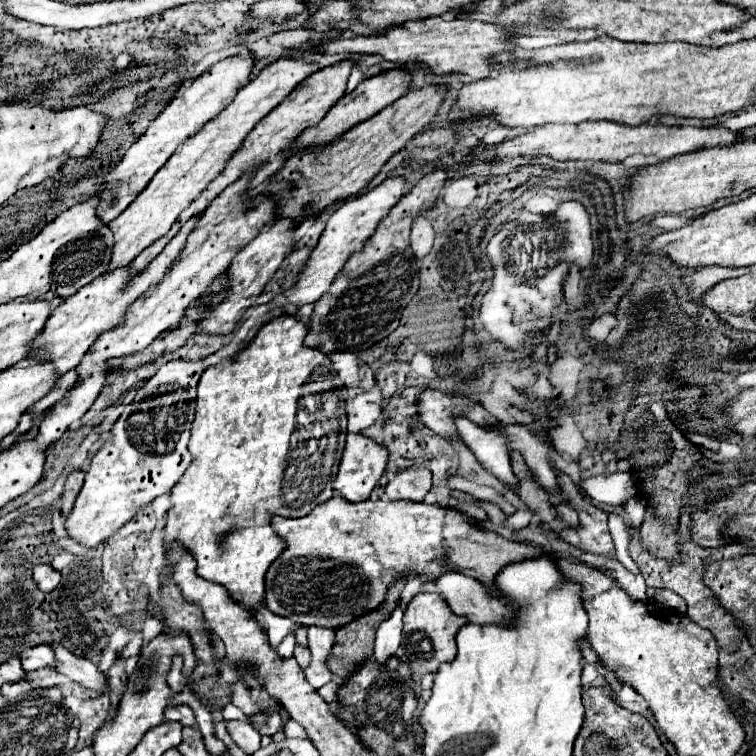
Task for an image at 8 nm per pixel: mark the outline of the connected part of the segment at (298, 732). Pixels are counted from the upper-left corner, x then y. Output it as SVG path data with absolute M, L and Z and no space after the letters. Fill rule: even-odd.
M288 720L286 726L284 726L284 730L286 730L286 736L288 736L288 738L306 738L306 740L308 740L306 730L304 730L296 720Z

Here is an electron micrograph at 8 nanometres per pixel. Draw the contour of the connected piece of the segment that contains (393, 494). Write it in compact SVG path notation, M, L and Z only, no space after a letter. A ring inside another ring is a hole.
M408 468L400 474L396 474L388 486L386 496L390 500L412 500L422 502L424 496L432 488L432 472L426 468Z

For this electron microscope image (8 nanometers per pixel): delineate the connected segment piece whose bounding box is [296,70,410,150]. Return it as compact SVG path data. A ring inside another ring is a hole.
M390 70L390 72L384 72L384 74L378 74L374 78L368 78L364 82L358 84L358 88L350 94L346 94L342 100L338 100L330 112L316 124L316 126L310 126L306 128L306 132L302 132L302 136L298 138L296 142L296 150L302 150L302 148L318 148L318 146L324 146L328 142L332 142L334 138L342 136L344 132L348 132L352 126L372 118L374 114L378 114L382 108L390 106L392 102L396 102L400 96L404 96L410 88L410 72L408 70Z

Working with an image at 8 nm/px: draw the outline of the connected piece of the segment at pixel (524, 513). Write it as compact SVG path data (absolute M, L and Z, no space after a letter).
M518 510L516 514L512 514L512 516L508 516L508 520L506 520L506 526L508 528L524 528L524 526L528 526L530 524L530 520L532 520L532 512L530 510Z

